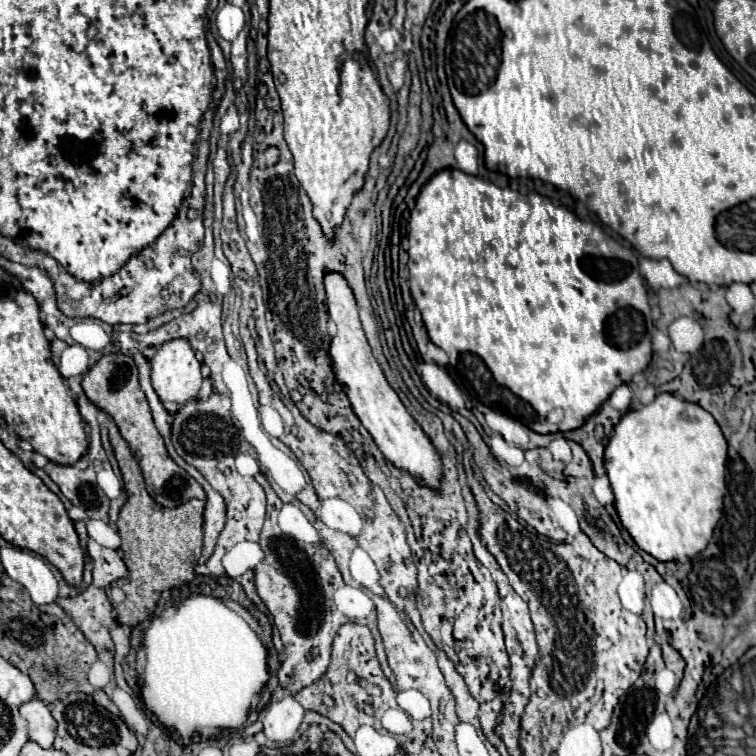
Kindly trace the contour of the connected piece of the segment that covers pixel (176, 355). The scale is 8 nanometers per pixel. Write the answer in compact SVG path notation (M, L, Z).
M171 340L151 358L151 384L161 402L183 404L197 396L201 382L201 364L187 340Z

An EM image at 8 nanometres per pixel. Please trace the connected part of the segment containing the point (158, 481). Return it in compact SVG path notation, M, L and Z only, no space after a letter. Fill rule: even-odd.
M117 354L101 356L99 362L87 370L87 374L83 376L81 386L85 390L85 396L99 410L107 412L115 420L123 440L129 444L131 452L137 456L137 462L139 462L139 466L143 470L143 478L145 478L145 484L147 484L147 492L157 504L173 508L173 506L185 504L191 498L205 500L203 488L183 468L179 468L169 458L167 448L163 444L163 438L161 438L161 434L157 432L157 428L153 424L147 398L145 398L143 390L139 388L137 366L135 366L131 356L121 354L121 372L119 372L119 356Z

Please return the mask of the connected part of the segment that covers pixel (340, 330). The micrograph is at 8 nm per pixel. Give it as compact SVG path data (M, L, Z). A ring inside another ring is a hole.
M325 272L323 276L325 286L325 306L329 312L329 318L337 326L337 334L333 336L329 344L329 358L333 364L333 374L337 376L343 392L347 394L357 418L367 428L367 432L373 436L375 444L383 452L383 456L397 468L403 468L419 478L419 482L437 488L441 478L441 460L429 442L429 438L423 434L421 426L413 420L413 416L407 412L395 390L385 380L381 366L377 364L375 356L371 354L371 348L367 344L365 332L359 322L353 290L349 288L345 276L341 272Z

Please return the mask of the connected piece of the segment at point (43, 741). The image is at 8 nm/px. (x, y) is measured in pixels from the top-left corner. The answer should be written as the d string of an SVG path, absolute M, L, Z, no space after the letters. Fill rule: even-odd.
M33 698L21 706L21 716L29 722L29 740L37 742L41 748L51 748L57 722L53 720L49 708L39 698Z

